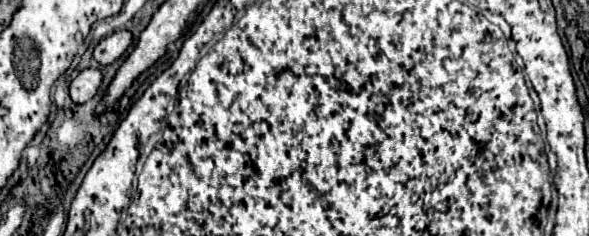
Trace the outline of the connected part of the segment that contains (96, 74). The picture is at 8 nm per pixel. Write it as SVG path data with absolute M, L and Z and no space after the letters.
M86 68L82 70L70 84L70 96L76 104L84 104L88 102L100 88L102 84L102 70L100 68Z

